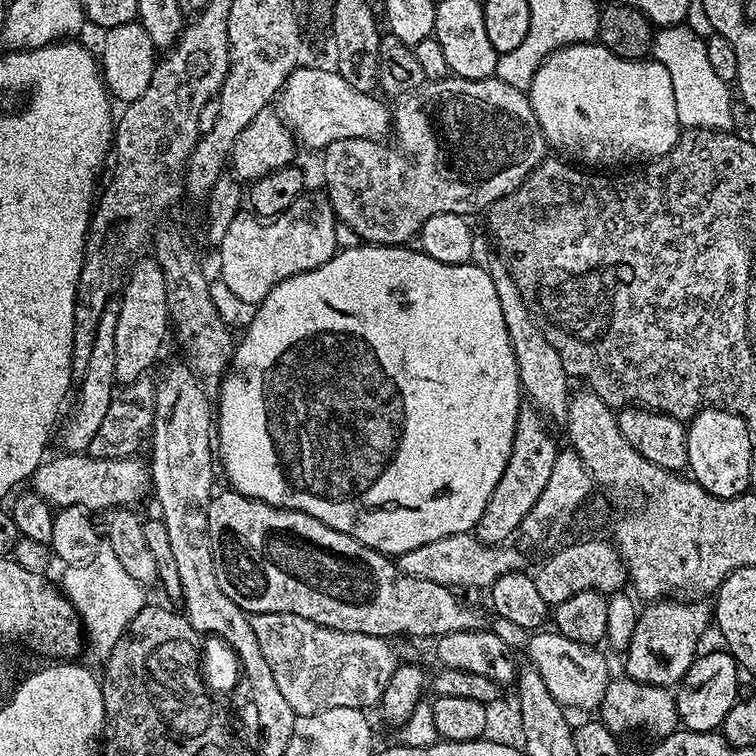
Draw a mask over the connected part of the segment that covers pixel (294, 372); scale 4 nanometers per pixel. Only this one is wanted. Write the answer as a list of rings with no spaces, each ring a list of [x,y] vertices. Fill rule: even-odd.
[[[360,242],[353,248],[340,248],[336,255],[331,256],[322,266],[314,270],[306,270],[302,274],[294,274],[270,294],[260,301],[253,321],[247,328],[243,329],[241,338],[235,345],[235,352],[232,355],[231,364],[228,371],[224,373],[223,380],[218,389],[220,404],[218,400],[218,411],[214,416],[214,432],[218,437],[218,464],[224,467],[224,472],[228,475],[231,491],[241,492],[244,496],[249,496],[255,500],[266,502],[275,508],[289,508],[310,514],[310,518],[318,518],[318,522],[326,522],[334,530],[342,530],[342,534],[350,534],[358,538],[366,546],[384,553],[389,558],[402,555],[406,550],[414,550],[414,546],[426,546],[426,542],[434,542],[434,538],[446,538],[450,534],[462,534],[472,532],[476,527],[478,518],[482,518],[482,510],[486,510],[486,502],[490,502],[490,494],[494,494],[494,486],[498,486],[498,478],[502,478],[502,470],[506,470],[506,462],[510,458],[510,450],[514,442],[514,430],[518,422],[518,414],[522,407],[522,389],[518,378],[518,362],[514,358],[514,350],[511,340],[507,334],[507,326],[502,316],[501,303],[498,302],[497,291],[491,282],[487,267],[476,265],[476,262],[466,264],[447,265],[446,262],[438,262],[437,259],[428,257],[421,250],[412,246],[389,246],[386,244],[370,244]]]

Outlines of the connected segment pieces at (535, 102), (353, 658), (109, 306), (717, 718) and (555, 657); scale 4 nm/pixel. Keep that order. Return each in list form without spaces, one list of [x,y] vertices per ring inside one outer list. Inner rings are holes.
[[[599,42],[557,48],[533,74],[532,82],[526,88],[526,95],[549,145],[555,151],[557,148],[558,151],[565,152],[560,153],[565,157],[585,165],[632,166],[637,162],[657,160],[678,142],[682,131],[674,102],[674,82],[670,82],[670,70],[651,58],[627,60],[616,56]]]
[[[265,612],[249,615],[248,621],[258,638],[262,658],[274,674],[282,698],[290,702],[297,716],[318,714],[338,706],[368,710],[379,705],[386,682],[398,667],[396,652],[383,636],[354,634],[310,622],[298,614]]]
[[[118,296],[106,302],[106,307],[102,310],[101,321],[95,330],[94,346],[90,350],[90,362],[86,362],[82,375],[79,377],[80,389],[75,389],[76,405],[72,408],[72,413],[63,417],[58,428],[58,440],[65,453],[84,454],[87,453],[90,442],[94,439],[94,433],[98,431],[98,425],[102,423],[102,418],[106,410],[110,410],[110,402],[117,395],[118,383],[115,372],[112,371],[112,344],[115,344],[115,331],[118,326],[118,317],[121,313],[121,300]]]
[[[727,650],[720,652],[708,652],[697,655],[696,660],[686,670],[681,678],[674,695],[677,706],[677,714],[683,727],[689,732],[715,732],[723,725],[726,714],[737,702],[740,688],[741,669],[736,660]]]
[[[495,619],[500,626],[495,630],[500,639],[508,648],[519,650],[525,648],[529,663],[533,664],[546,683],[550,694],[554,695],[561,707],[573,710],[595,711],[611,682],[612,673],[601,649],[584,643],[574,642],[555,630],[536,630],[531,633],[529,629],[515,625],[505,619]],[[549,631],[549,632],[548,632]]]

